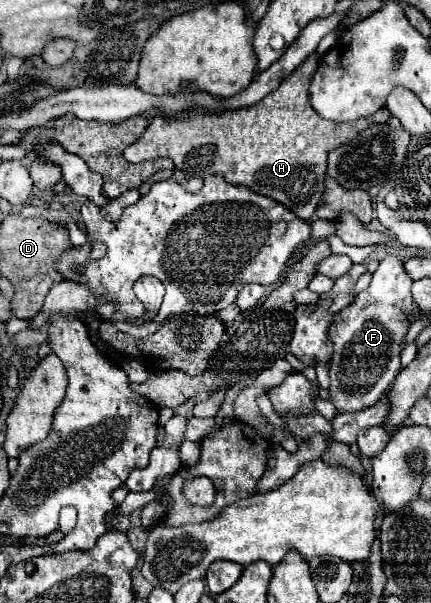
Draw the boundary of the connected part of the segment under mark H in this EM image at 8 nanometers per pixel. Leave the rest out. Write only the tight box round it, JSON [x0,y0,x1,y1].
[123,53,389,219]

